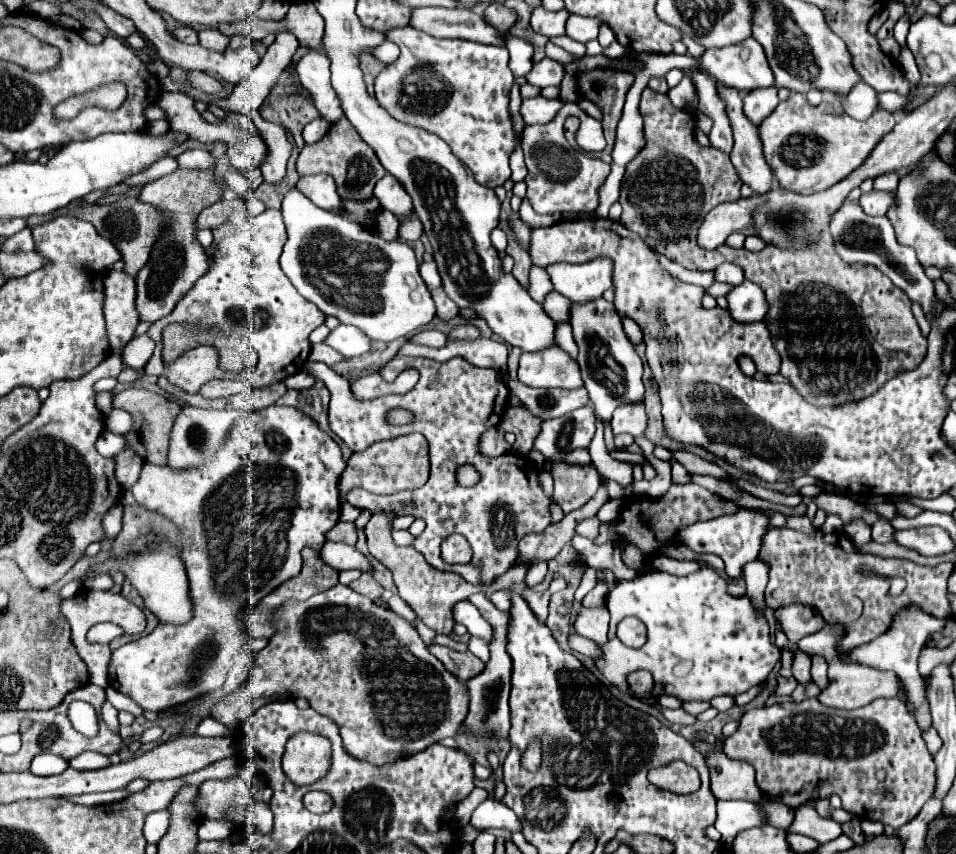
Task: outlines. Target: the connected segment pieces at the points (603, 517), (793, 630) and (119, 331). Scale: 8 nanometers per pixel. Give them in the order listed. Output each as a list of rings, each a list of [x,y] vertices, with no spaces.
[[[622,498],[608,499],[608,501],[598,510],[596,516],[601,522],[614,520],[620,515],[623,504],[624,501]]]
[[[788,605],[774,611],[776,623],[780,625],[782,633],[792,641],[800,641],[800,637],[808,633],[816,633],[824,627],[816,609],[808,609],[808,605]]]
[[[110,271],[104,279],[104,317],[108,329],[110,349],[116,351],[124,347],[132,337],[138,325],[136,313],[136,281],[124,271]]]

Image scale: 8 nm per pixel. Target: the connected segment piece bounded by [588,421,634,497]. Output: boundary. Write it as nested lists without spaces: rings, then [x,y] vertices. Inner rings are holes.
[[[596,421],[596,435],[594,435],[588,451],[592,455],[594,467],[602,475],[606,475],[608,479],[616,479],[624,487],[624,497],[634,495],[634,491],[632,491],[632,465],[624,463],[624,461],[616,461],[608,455],[608,449],[604,443],[604,429],[602,429],[600,421]]]

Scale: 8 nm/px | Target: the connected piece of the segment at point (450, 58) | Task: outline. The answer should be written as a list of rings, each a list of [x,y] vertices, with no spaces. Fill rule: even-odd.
[[[410,25],[390,29],[384,35],[388,41],[400,47],[400,57],[376,77],[374,89],[380,107],[384,107],[394,119],[422,127],[444,139],[450,145],[452,153],[472,169],[478,183],[492,189],[504,185],[504,181],[510,177],[508,159],[516,145],[516,131],[508,113],[508,95],[512,89],[508,49],[464,39],[436,39],[428,33],[412,29]]]

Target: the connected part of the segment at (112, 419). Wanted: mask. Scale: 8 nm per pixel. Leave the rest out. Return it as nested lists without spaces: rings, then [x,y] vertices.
[[[112,409],[106,413],[106,429],[112,433],[128,433],[132,429],[132,417],[126,411]]]

